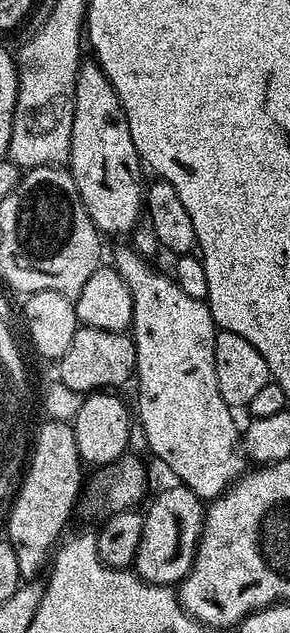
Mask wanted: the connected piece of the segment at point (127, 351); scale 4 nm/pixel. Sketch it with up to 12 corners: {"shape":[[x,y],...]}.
{"shape":[[80,326],[58,379],[90,394],[135,374],[135,342]]}

